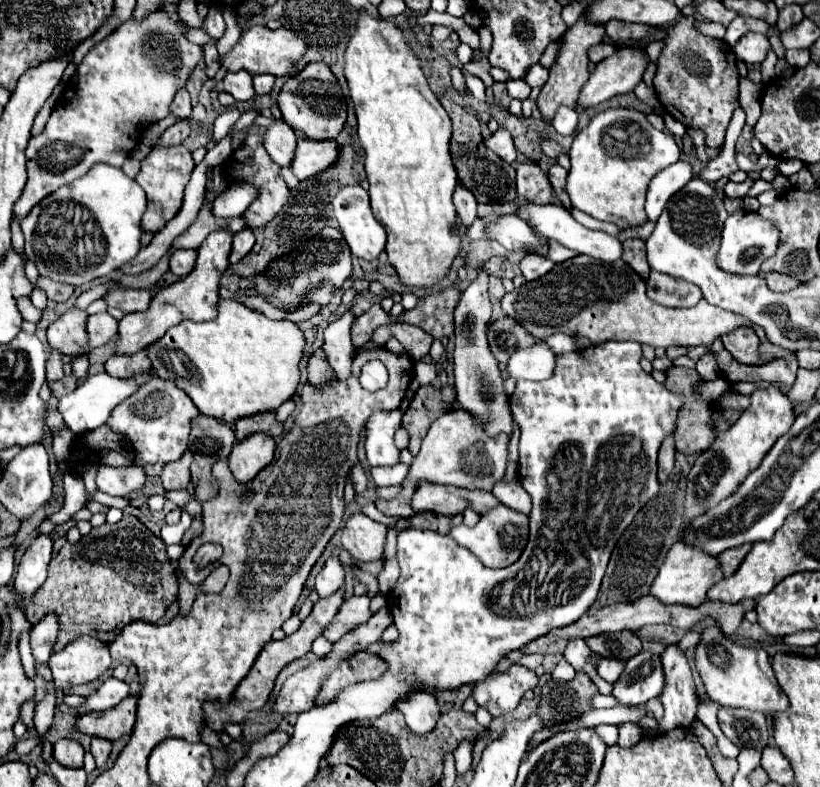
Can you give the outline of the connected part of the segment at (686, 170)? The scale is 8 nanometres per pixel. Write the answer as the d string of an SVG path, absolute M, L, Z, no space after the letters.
M677 161L675 165L663 169L649 185L647 191L647 203L645 211L649 215L649 221L657 221L665 203L673 193L677 193L681 187L685 187L693 179L693 167L689 161Z

